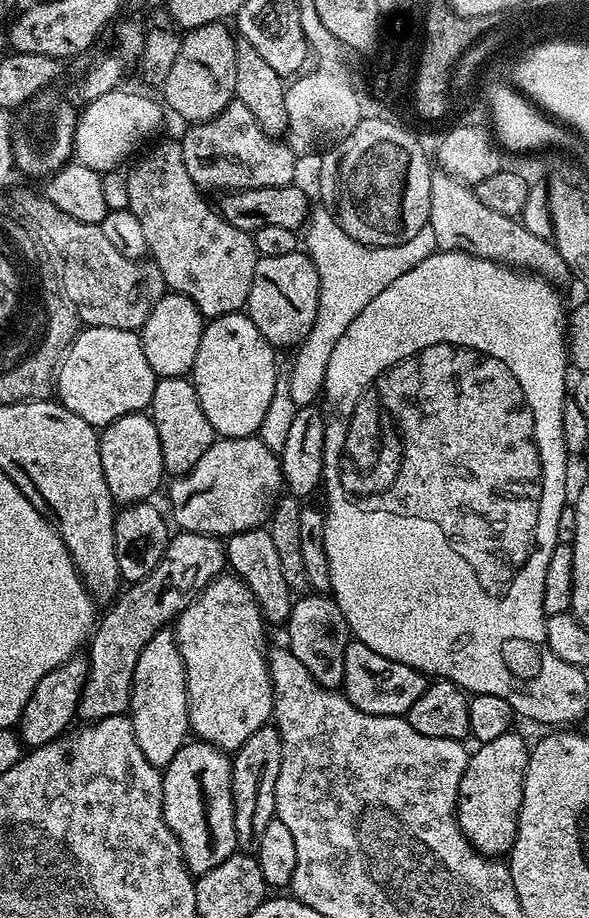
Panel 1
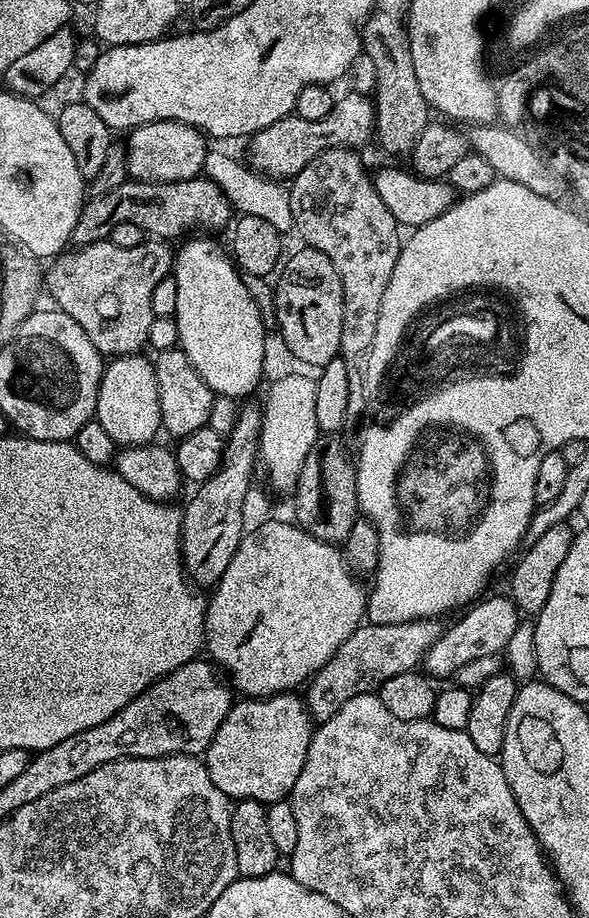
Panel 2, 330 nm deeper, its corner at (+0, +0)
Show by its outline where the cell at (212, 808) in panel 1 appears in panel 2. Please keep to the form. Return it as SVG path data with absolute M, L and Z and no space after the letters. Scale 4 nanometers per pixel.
M295 691L281 692L279 696L240 698L233 703L222 726L218 726L218 734L214 734L210 746L202 754L204 765L210 774L210 782L214 782L214 786L218 786L222 794L233 801L257 800L265 806L291 797L294 782L298 782L298 774L302 774L314 731L305 701L301 697L299 700L296 695Z

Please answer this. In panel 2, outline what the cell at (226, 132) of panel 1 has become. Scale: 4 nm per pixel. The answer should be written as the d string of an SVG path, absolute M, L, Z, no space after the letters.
M348 92L332 105L330 114L321 120L307 120L298 115L290 115L258 130L247 141L247 163L261 176L291 178L299 174L318 154L328 148L363 149L367 140L373 139L376 130L376 105L371 95Z

